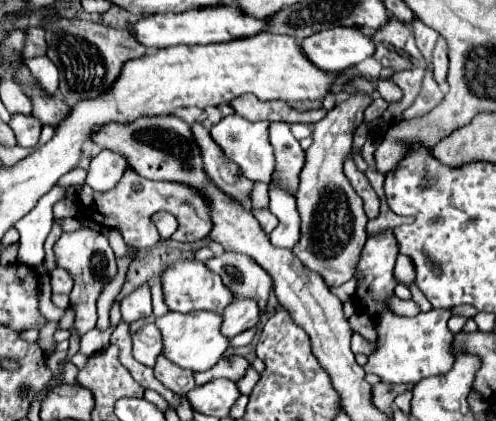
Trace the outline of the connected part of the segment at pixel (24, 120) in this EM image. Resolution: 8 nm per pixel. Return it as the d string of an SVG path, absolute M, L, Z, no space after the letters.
M11 114L9 126L13 128L13 132L17 136L17 144L25 146L25 148L37 144L41 128L43 128L41 122L31 114Z

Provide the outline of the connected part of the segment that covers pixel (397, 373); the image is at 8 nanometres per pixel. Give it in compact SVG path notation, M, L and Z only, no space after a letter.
M381 230L375 236L369 236L361 258L357 262L355 280L355 306L365 312L377 330L377 348L371 352L367 364L363 366L365 372L373 372L387 384L417 384L427 376L441 376L447 374L455 362L453 354L449 352L449 340L453 334L447 328L447 320L451 318L451 310L432 309L427 314L419 314L417 318L401 318L395 314L387 300L393 296L395 286L399 284L393 276L393 266L399 256L399 244L393 230Z

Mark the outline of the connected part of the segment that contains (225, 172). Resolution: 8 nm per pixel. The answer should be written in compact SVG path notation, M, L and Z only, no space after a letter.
M193 122L191 132L193 132L193 138L195 138L195 144L201 150L203 168L205 168L207 176L215 182L215 186L219 190L223 190L231 198L245 202L249 198L251 190L253 190L253 182L247 180L241 174L239 166L223 154L223 150L209 136L207 128L203 128L199 122Z

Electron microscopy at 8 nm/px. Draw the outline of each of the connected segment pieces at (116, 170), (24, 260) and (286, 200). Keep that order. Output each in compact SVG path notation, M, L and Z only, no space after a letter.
M103 150L91 160L85 183L97 192L107 192L119 184L125 168L127 160L121 154Z
M53 186L45 196L41 196L37 206L15 224L21 234L21 254L17 256L19 264L35 266L37 262L43 262L43 242L53 226L53 204L65 198L65 190L67 188Z
M277 182L269 184L269 210L277 216L279 226L269 234L271 244L277 248L293 248L299 240L299 212L291 192Z

